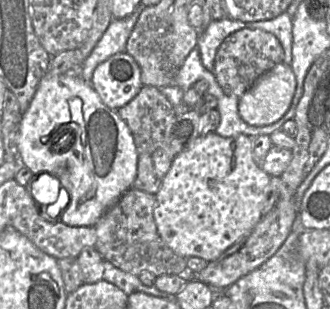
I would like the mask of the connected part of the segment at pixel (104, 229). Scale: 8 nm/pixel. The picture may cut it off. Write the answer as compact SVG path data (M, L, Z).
M134 188L128 190L95 224L97 235L95 249L104 261L136 276L142 271L149 271L156 277L185 275L188 272L188 258L175 254L160 237L153 216L155 205L154 194Z

